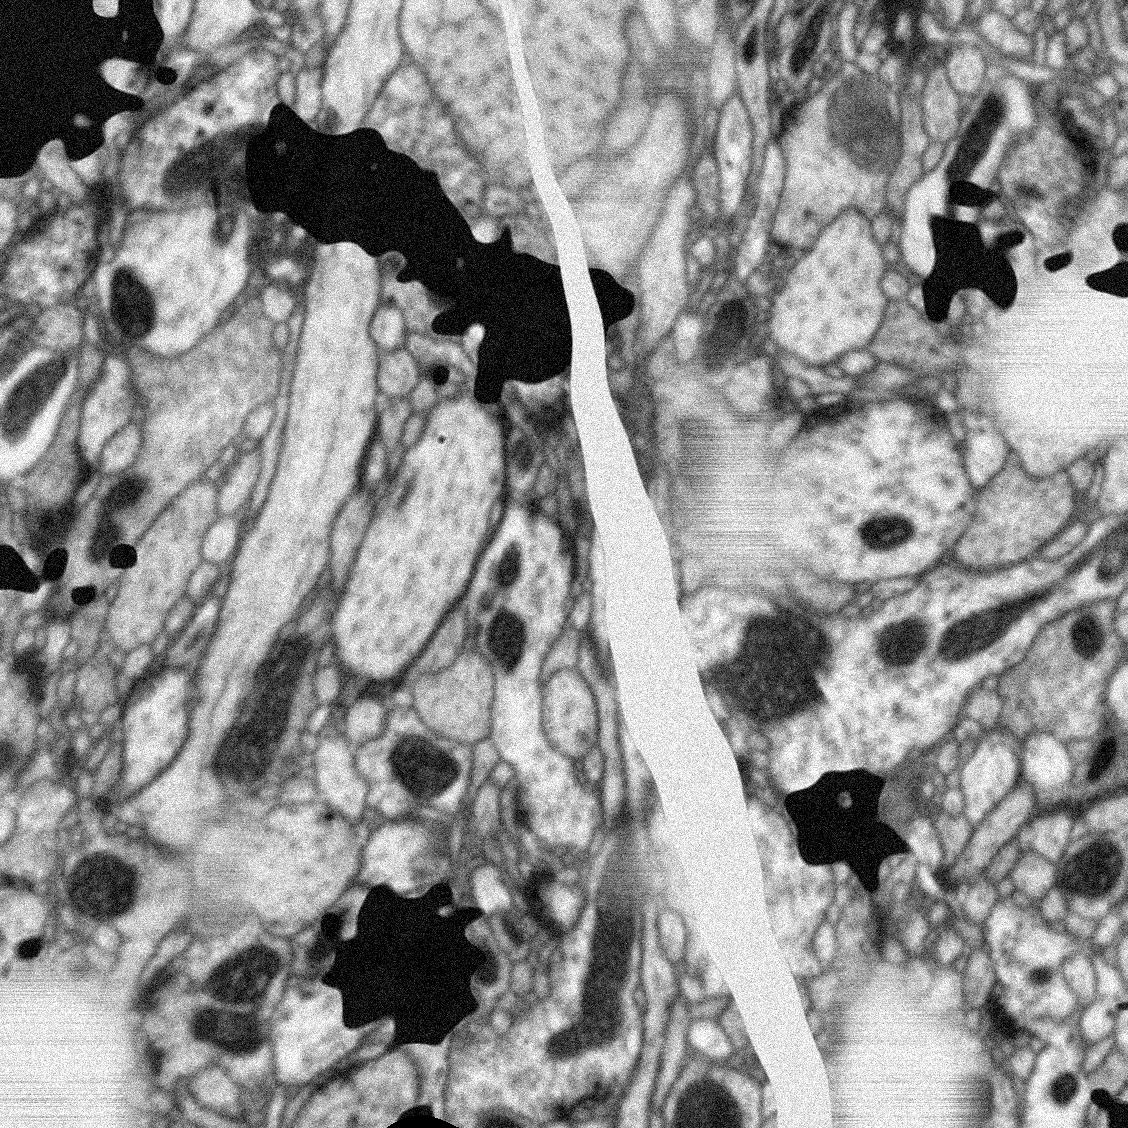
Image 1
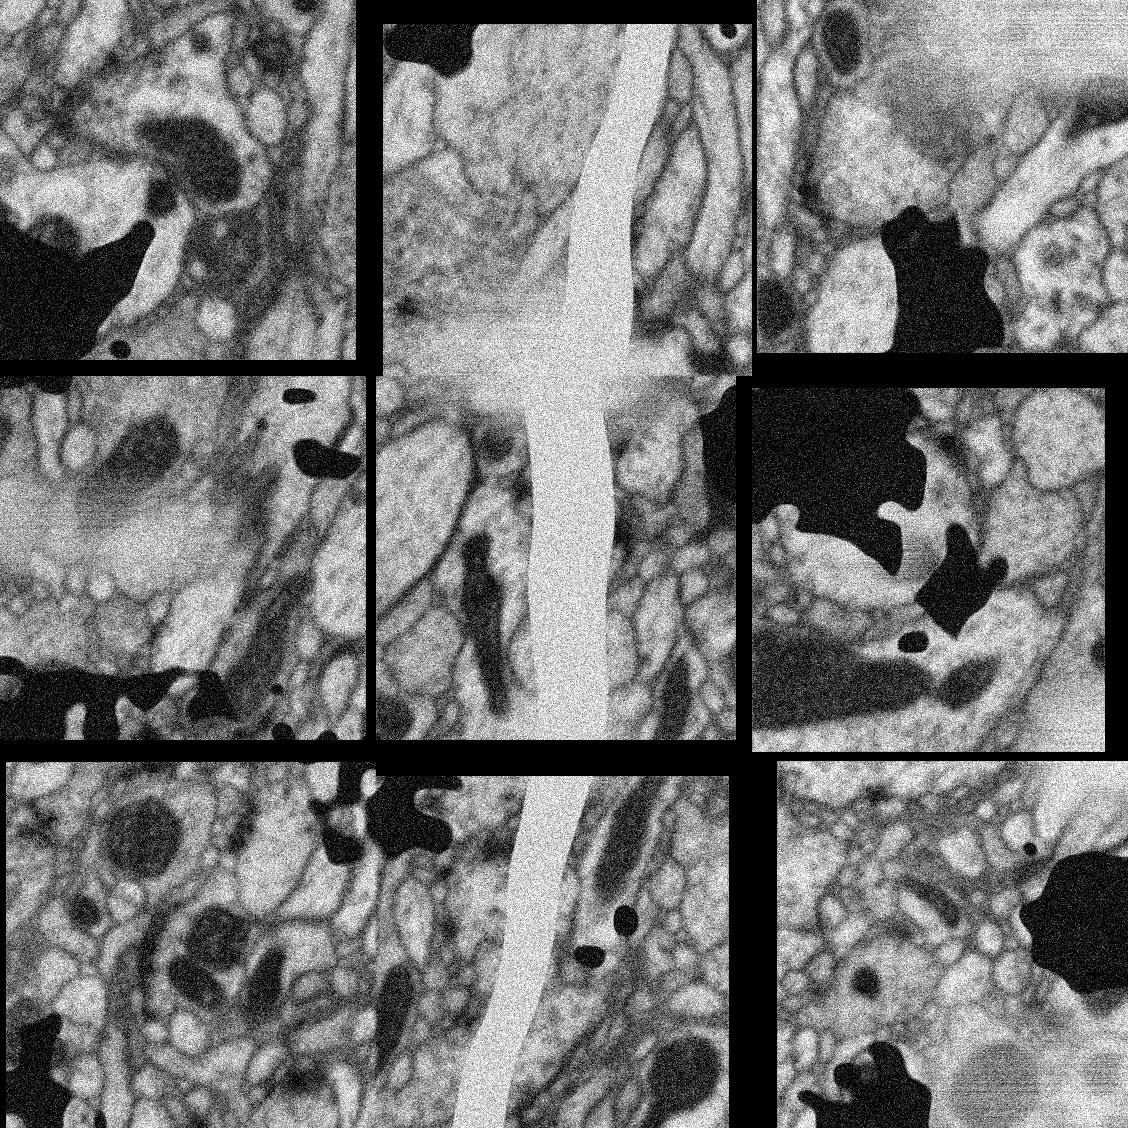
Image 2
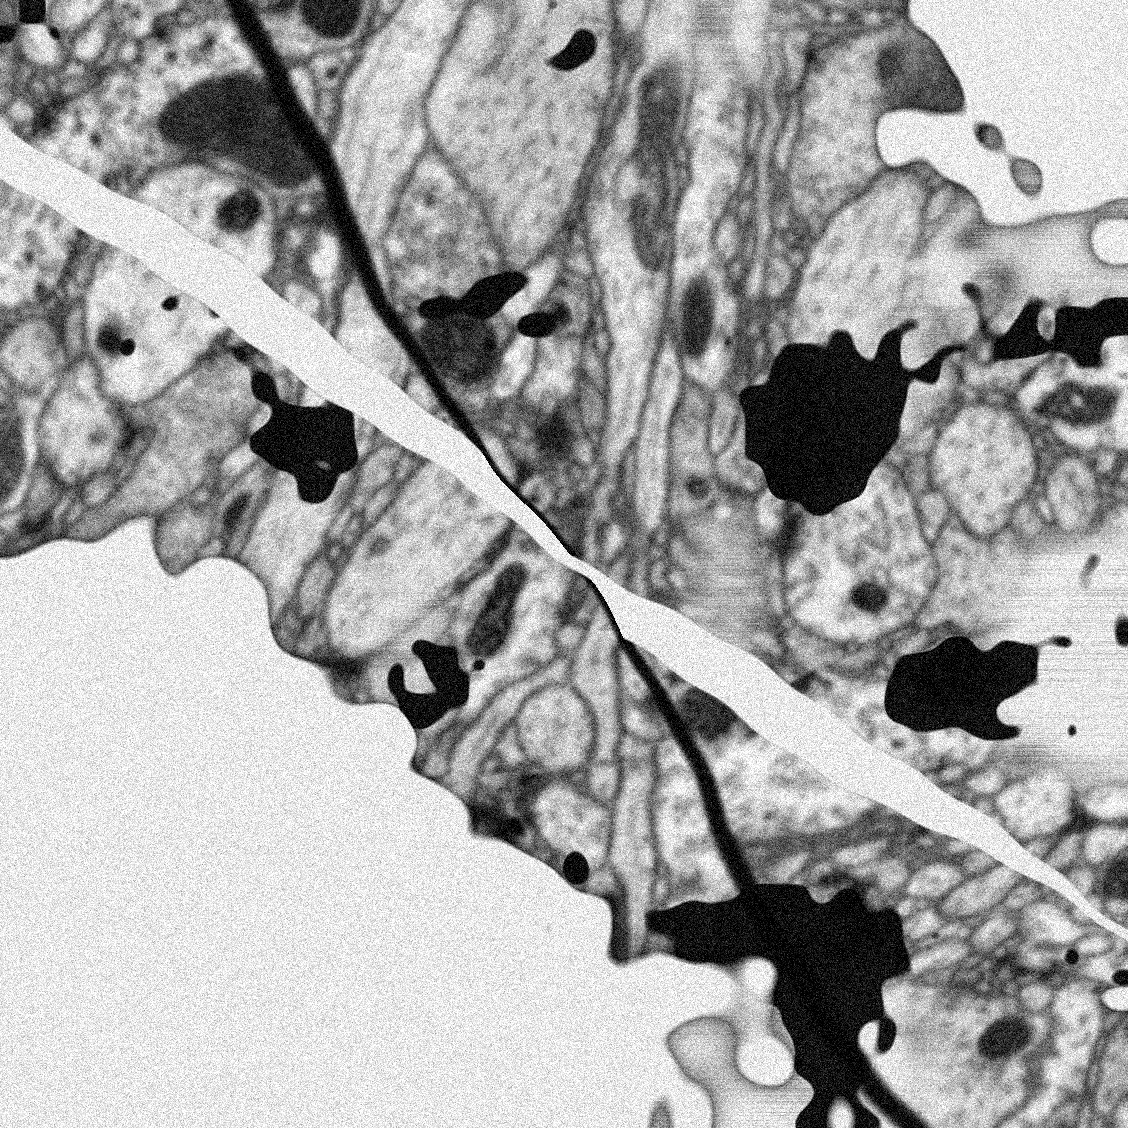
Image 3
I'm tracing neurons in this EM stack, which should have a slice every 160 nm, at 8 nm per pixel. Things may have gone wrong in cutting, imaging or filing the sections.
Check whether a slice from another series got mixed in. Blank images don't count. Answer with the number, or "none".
none

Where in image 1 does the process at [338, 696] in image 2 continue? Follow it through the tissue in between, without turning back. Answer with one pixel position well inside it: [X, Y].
[366, 721]

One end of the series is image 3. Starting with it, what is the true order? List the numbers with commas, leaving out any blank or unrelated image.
3, 1, 2

